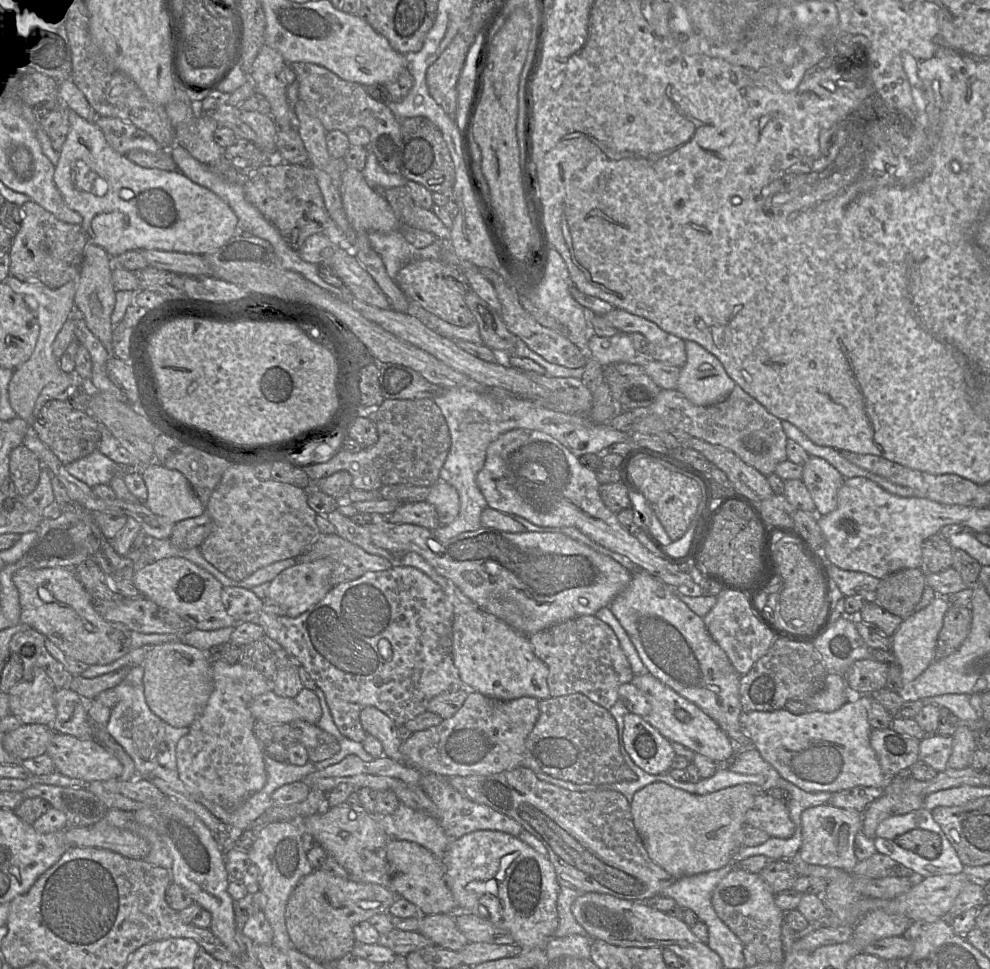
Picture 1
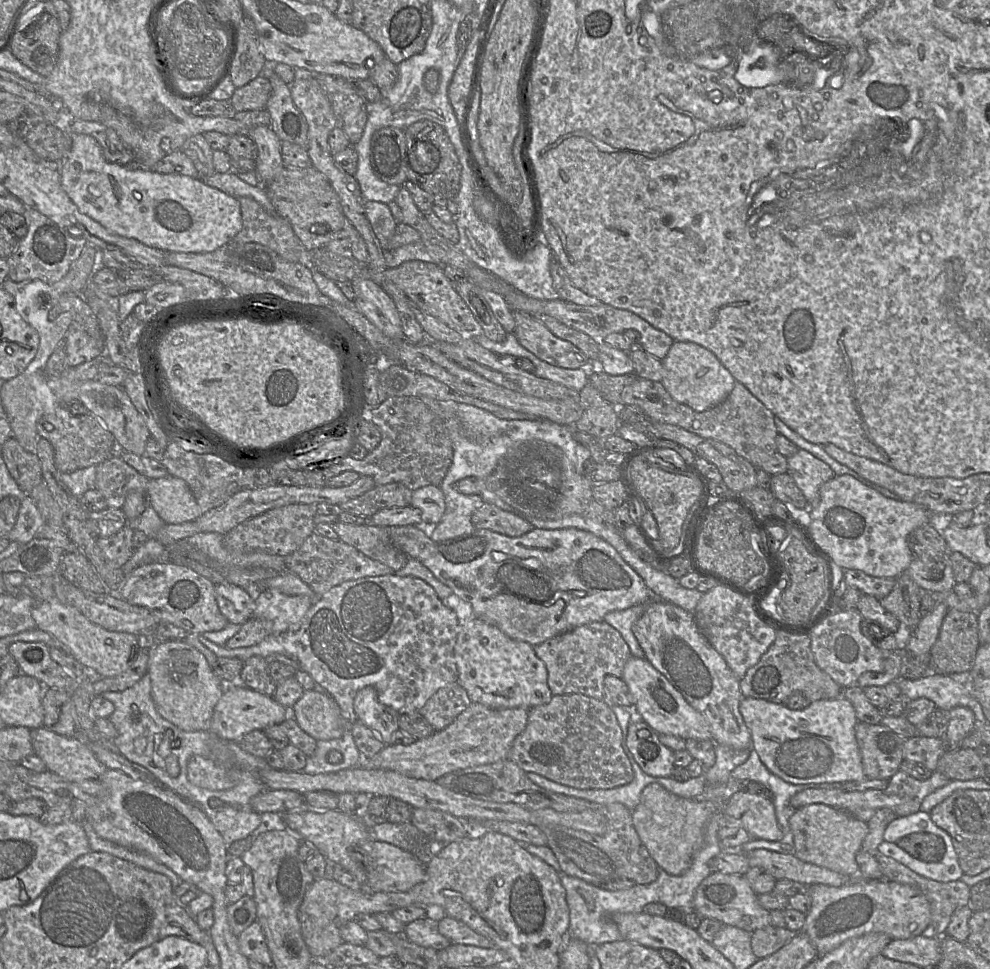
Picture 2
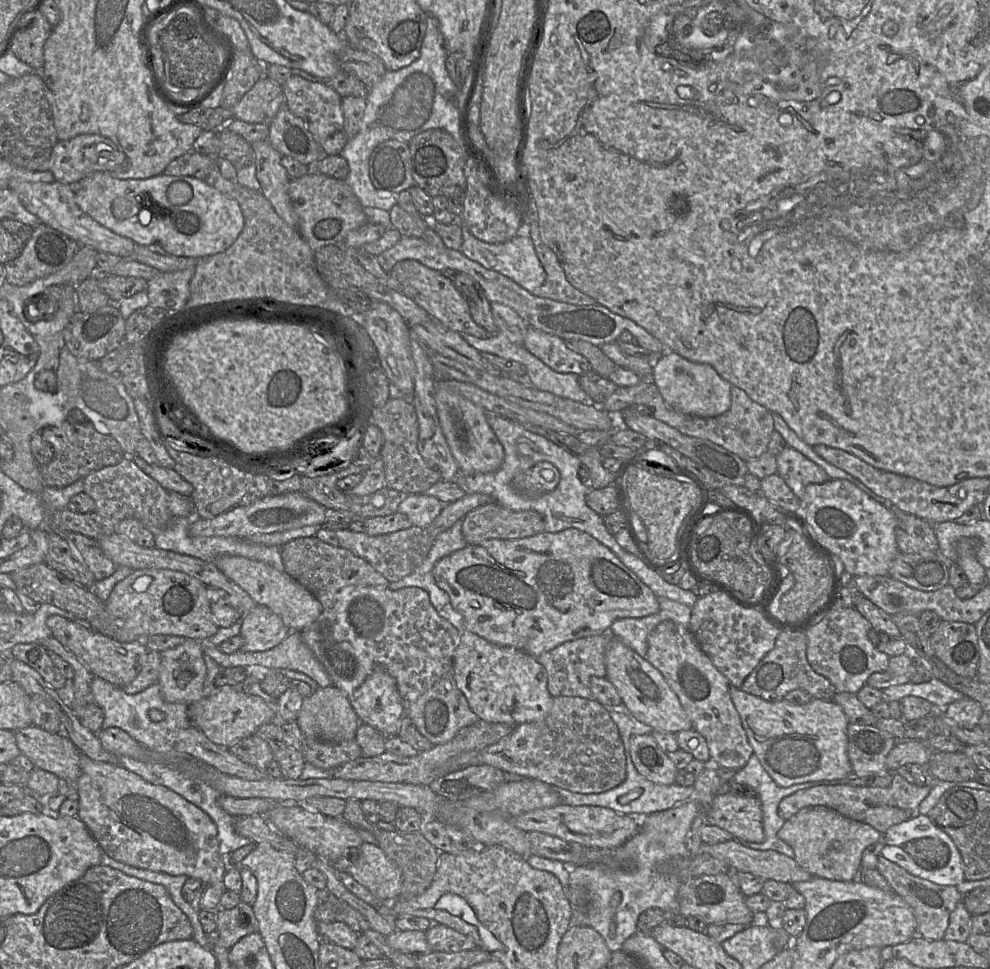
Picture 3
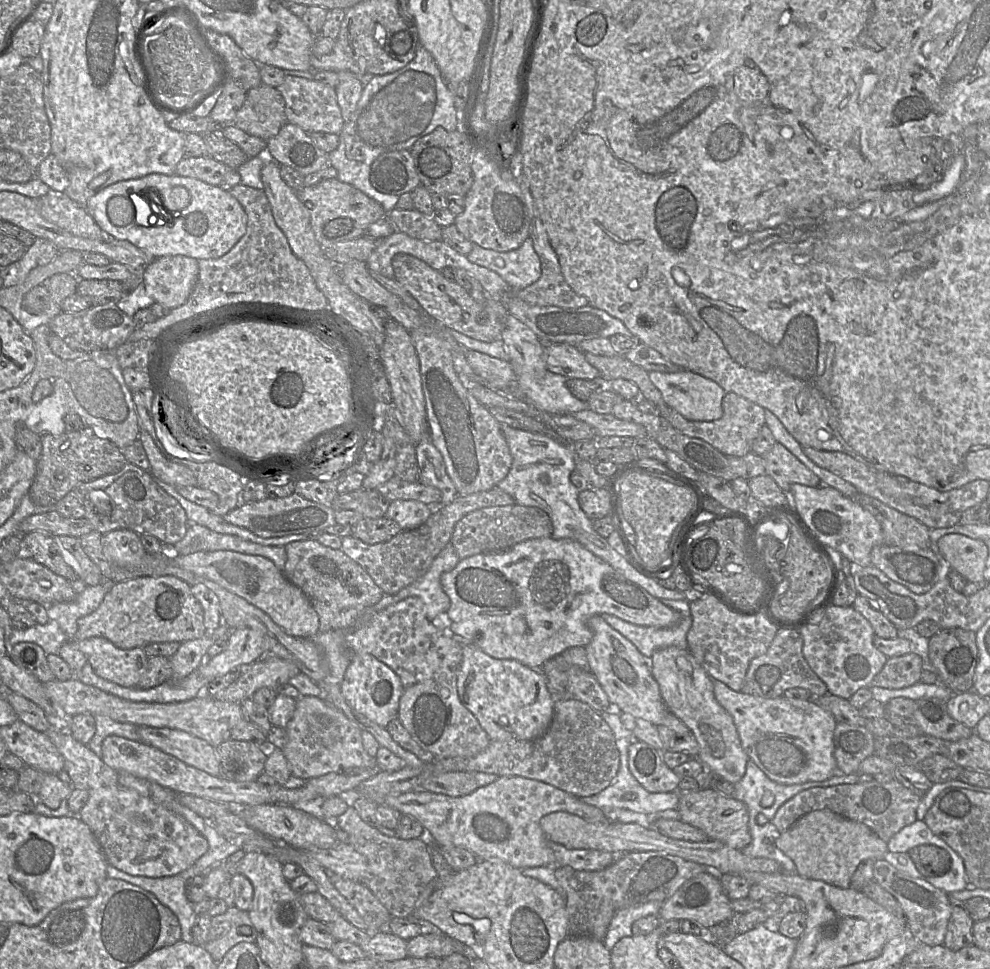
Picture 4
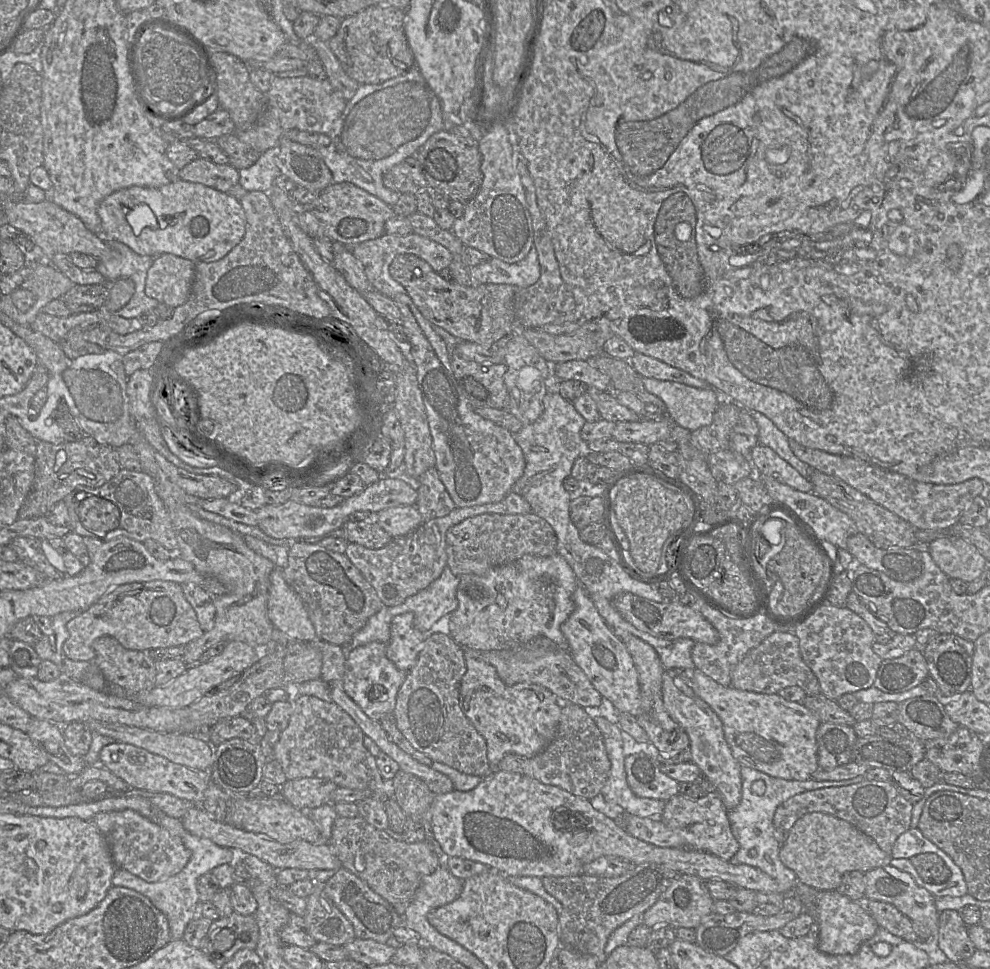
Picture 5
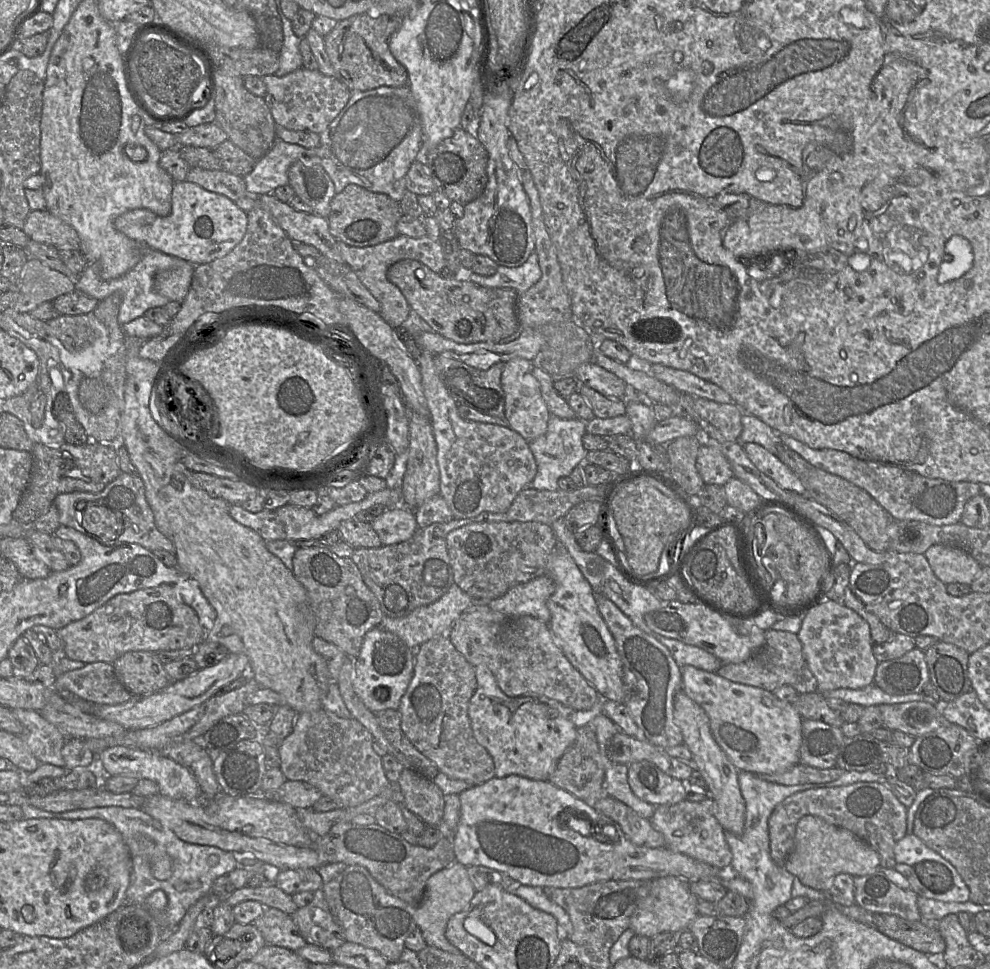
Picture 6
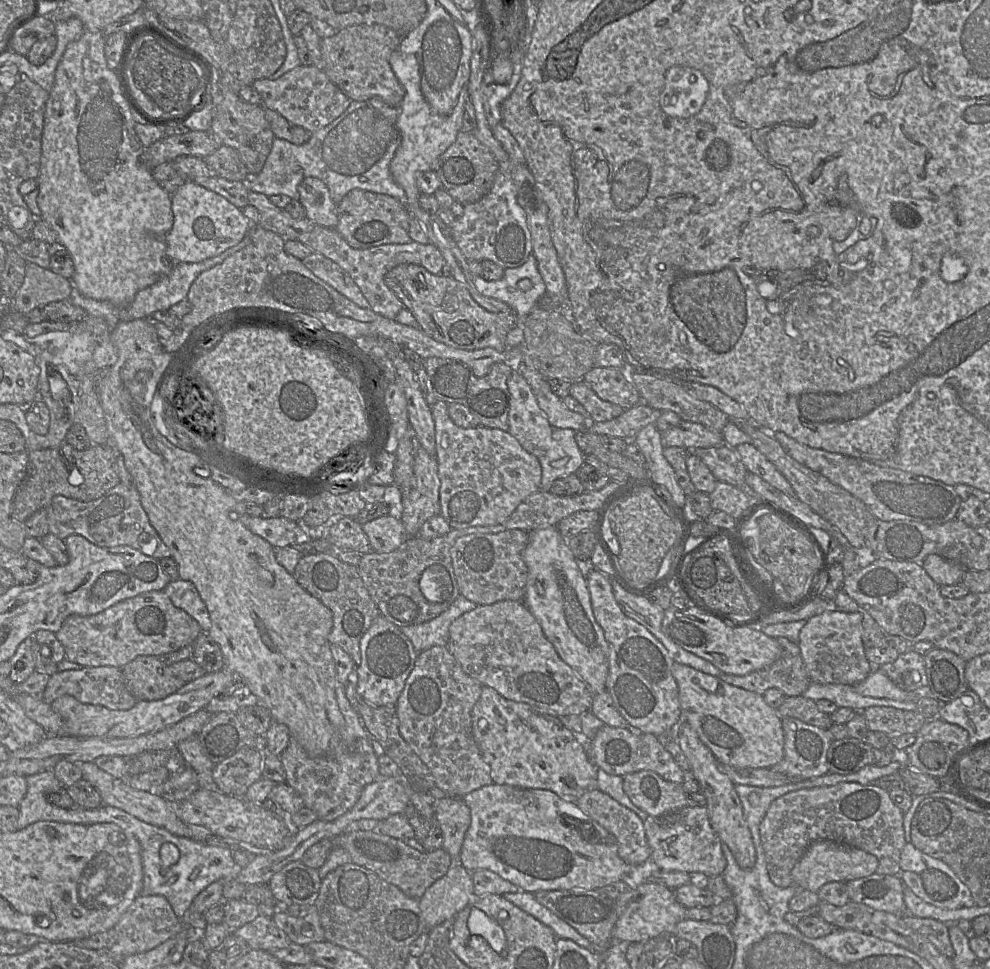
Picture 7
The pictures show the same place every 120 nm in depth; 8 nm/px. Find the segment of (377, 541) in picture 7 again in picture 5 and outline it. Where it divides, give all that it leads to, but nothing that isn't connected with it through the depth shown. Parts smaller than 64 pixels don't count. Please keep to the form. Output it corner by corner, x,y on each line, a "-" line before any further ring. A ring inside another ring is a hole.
402,505
380,511
375,514
375,521
392,538
397,538
418,528
423,518
415,505

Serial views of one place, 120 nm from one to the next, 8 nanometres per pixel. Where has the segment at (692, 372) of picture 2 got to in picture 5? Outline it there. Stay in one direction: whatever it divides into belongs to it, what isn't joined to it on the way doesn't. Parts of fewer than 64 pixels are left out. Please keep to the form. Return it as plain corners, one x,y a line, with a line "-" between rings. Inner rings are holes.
643,377
643,383
664,402
668,419
690,431
710,425
721,403
720,394
712,387
701,389
648,377

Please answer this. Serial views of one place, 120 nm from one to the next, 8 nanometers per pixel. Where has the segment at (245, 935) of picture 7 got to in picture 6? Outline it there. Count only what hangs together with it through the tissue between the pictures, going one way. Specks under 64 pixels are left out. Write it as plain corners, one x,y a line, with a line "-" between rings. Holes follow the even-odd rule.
264,908
262,915
253,924
260,931
266,945
296,951
307,944
291,916
278,909

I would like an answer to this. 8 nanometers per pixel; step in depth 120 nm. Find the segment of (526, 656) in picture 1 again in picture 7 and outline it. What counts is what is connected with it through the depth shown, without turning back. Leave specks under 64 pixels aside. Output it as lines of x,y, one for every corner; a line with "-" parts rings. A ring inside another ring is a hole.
482,686
481,694
471,712
473,738
484,761
491,768
491,778
495,784
506,784
523,789
545,789
560,798
576,802
586,791
597,789
597,766
591,761
587,750
560,721
535,710
528,704
508,700
495,689

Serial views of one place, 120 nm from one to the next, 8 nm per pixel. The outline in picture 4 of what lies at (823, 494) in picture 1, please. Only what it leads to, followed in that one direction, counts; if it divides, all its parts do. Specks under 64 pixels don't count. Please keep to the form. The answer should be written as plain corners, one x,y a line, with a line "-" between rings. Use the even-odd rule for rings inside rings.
778,442
762,457
765,463
765,474
772,477
786,493
789,493
793,484
802,484
809,487
822,485
818,476

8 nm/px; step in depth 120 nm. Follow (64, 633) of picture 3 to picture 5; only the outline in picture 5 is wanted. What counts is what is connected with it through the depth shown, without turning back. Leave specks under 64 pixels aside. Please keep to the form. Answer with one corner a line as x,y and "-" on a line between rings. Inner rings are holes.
112,636
97,638
93,649
93,663
109,684
118,685
128,693
155,687
156,661
146,651
126,649

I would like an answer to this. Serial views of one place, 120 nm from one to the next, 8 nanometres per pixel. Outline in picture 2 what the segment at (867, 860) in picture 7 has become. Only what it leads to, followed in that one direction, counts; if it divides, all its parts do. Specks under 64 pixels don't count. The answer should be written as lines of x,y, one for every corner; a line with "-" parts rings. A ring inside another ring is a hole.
822,803
797,809
789,819
794,839
794,855
803,862
824,867
850,877
859,877
856,855
862,848
868,826
847,812

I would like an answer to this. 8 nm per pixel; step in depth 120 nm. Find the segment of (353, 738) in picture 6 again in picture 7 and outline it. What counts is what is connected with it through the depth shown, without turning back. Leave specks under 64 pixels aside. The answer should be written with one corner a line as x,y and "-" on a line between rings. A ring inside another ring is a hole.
290,736
288,746
280,755
286,783
301,796
304,807
312,810
317,815
318,820
332,821
346,813
356,804
364,787
380,776
378,756
371,746
371,739
372,737
358,738
346,747
341,738
341,744
333,752
323,757
311,758
298,742

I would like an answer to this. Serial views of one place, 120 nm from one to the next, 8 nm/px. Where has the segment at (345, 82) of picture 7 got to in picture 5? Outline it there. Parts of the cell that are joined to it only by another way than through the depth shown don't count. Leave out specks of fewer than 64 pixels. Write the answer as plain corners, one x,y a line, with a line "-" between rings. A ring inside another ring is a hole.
372,5
342,19
328,46
345,72
359,84
379,84
406,73
415,58
404,31
405,10
389,5

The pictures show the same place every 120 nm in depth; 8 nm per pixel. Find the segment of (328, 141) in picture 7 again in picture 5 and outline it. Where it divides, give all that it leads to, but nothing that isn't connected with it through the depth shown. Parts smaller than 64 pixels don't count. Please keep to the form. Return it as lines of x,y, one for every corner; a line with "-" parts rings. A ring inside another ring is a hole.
414,65
403,75
385,82
360,84
356,93
347,101
342,114
327,134
330,137
329,145
314,148
317,149
331,171
334,183
353,183
392,207
398,201
400,193
384,186
384,173
405,158
415,155
431,135
443,130
448,124
442,113
440,100
427,84
419,68
-
279,146
267,149
250,167
239,170
239,183
249,191
268,192
281,174
276,165

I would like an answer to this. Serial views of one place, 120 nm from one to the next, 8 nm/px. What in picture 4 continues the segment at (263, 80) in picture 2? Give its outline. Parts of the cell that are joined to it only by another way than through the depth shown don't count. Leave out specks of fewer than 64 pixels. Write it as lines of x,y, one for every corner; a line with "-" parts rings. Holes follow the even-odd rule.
263,83
247,91
233,121
236,127
265,141
275,136
285,123
285,101
281,93

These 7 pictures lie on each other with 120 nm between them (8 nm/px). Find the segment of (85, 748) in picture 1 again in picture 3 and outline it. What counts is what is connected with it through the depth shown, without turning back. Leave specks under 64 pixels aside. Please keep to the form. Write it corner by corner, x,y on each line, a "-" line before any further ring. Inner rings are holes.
32,724
14,735
21,753
35,768
55,774
63,784
74,784
80,775
82,754
64,733
49,733

